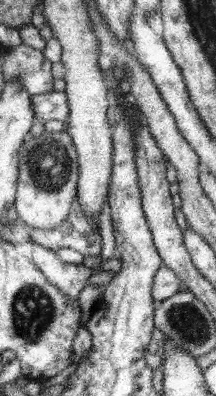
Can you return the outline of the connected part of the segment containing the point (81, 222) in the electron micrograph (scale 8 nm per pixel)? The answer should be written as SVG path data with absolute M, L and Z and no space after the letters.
M77 199L73 201L72 212L60 228L44 231L31 230L34 244L54 251L60 248L74 249L86 257L101 255L100 231L97 221L86 215L84 207Z

